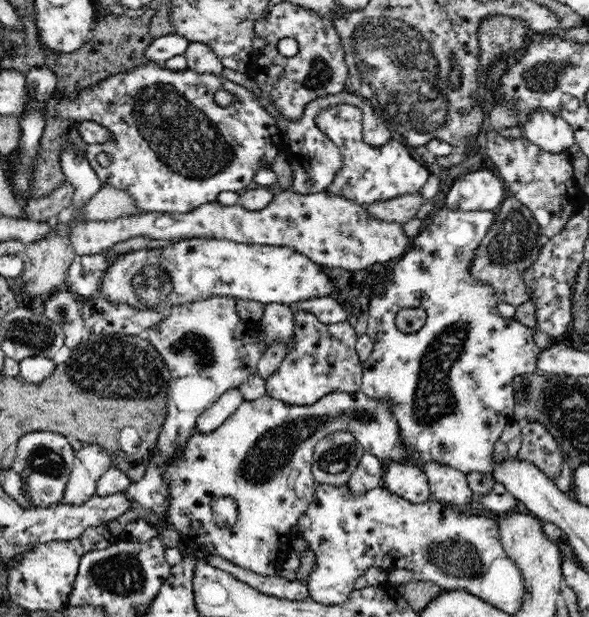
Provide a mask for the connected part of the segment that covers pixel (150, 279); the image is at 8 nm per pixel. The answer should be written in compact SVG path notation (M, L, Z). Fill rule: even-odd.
M190 238L162 248L136 250L114 257L100 281L98 295L110 303L126 304L136 310L154 309L161 312L164 308L172 309L192 302L201 302L210 296L242 298L264 304L280 303L290 307L291 304L302 300L328 297L331 292L334 292L334 284L328 275L322 272L321 265L297 251L282 246L243 245L228 240Z

